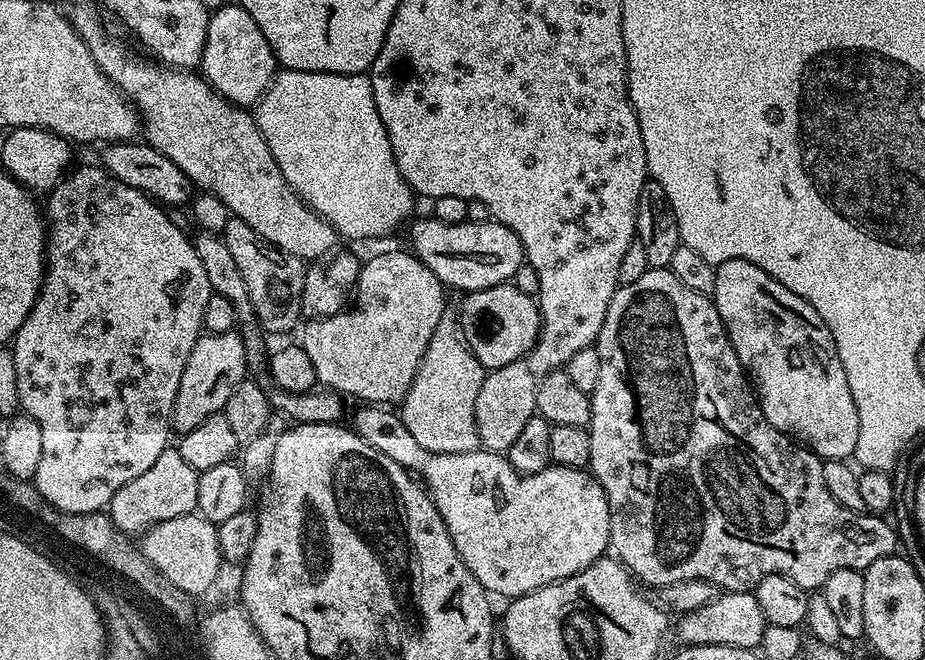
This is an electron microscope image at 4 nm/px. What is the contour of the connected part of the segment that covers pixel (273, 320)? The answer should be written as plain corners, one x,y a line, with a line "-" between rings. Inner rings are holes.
235,218
228,219
222,235
226,246
230,246
230,255
234,257
234,263
238,266
243,280
246,281
252,311
258,324
260,320
259,327
265,333
266,331
290,331
295,326
296,319
301,319
302,316
300,299
302,298
305,261
266,242
257,232
250,230
246,222

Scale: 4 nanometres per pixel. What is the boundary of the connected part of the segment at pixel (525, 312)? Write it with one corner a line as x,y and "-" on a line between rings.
515,283
490,286
486,290
467,293
458,311
460,333
468,349
478,358
485,370
501,368
515,360
522,360
540,338
540,306
537,297
522,294

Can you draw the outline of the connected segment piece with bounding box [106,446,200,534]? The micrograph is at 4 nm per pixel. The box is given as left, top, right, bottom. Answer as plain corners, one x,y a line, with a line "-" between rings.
170,446
162,450
162,454
158,454
158,459
154,466
150,466
150,470
126,482
126,486
122,486
118,494
114,494
106,511
119,532
143,534
158,522
166,522
179,516
191,516
196,512
199,477
200,473
194,470
194,466
190,466
190,462
182,458
179,447

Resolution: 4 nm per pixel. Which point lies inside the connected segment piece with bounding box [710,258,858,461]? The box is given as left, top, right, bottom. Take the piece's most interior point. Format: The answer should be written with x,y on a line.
788,354

